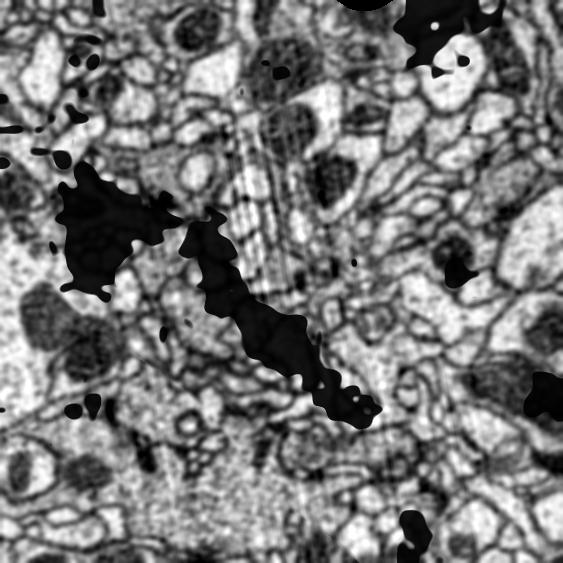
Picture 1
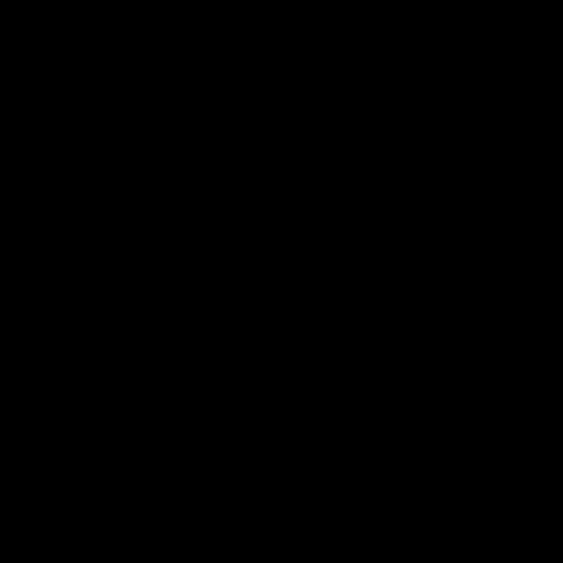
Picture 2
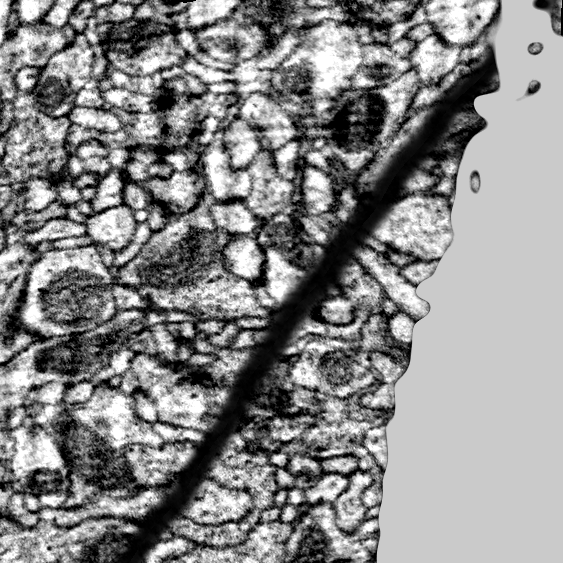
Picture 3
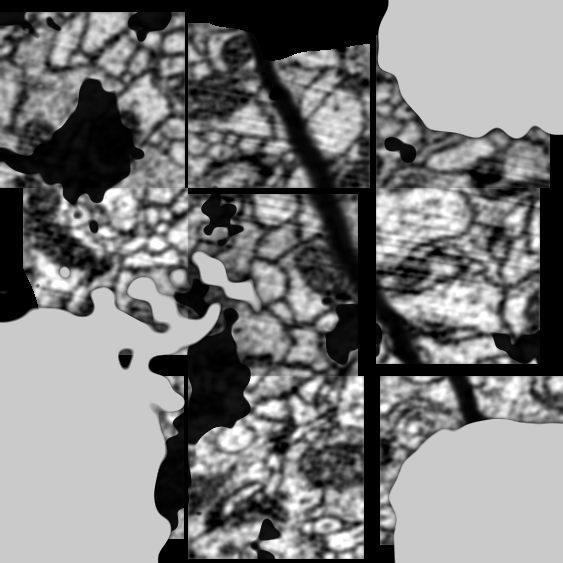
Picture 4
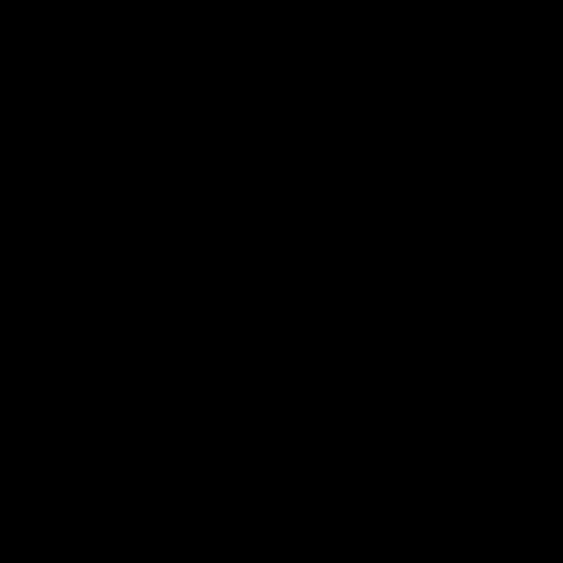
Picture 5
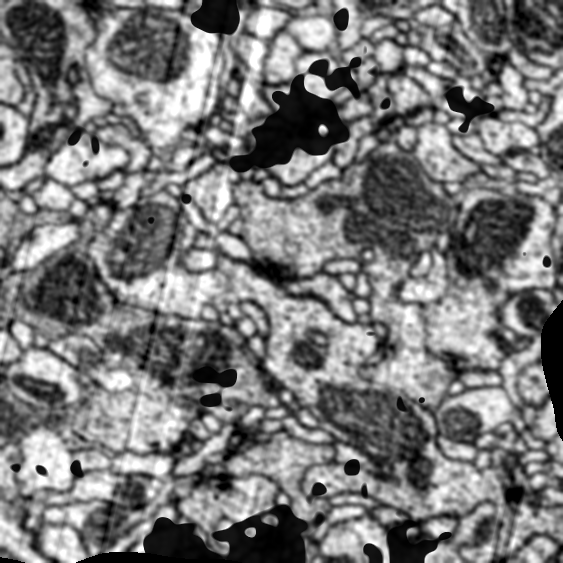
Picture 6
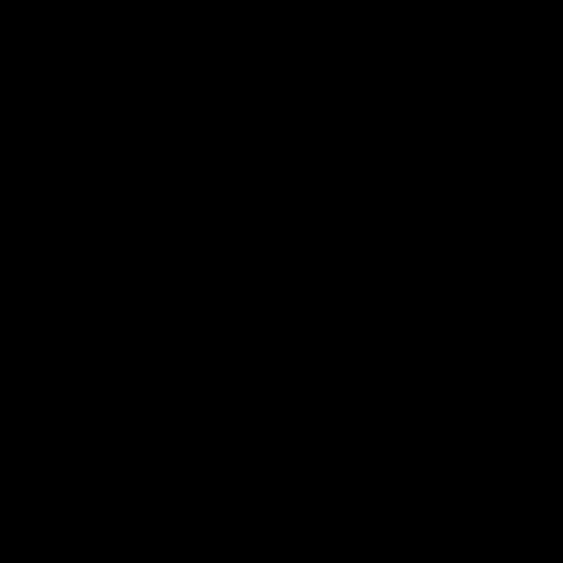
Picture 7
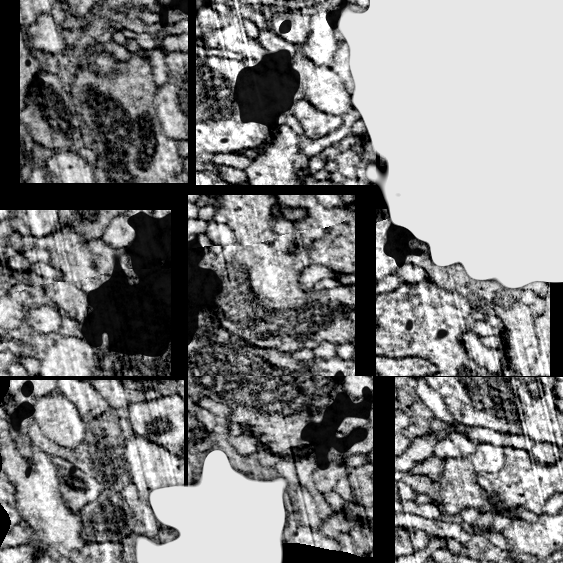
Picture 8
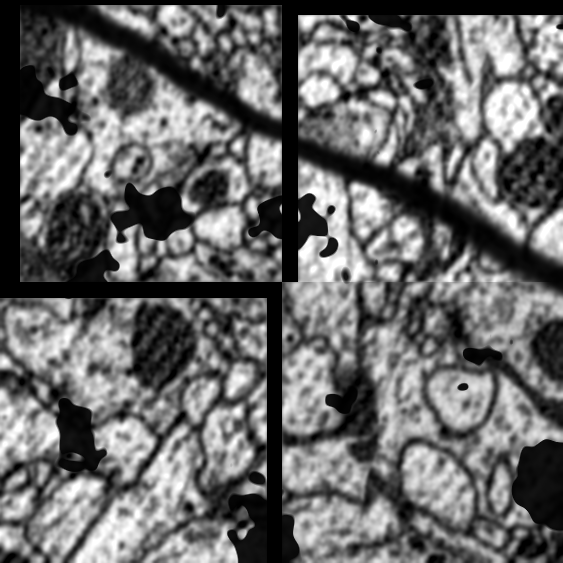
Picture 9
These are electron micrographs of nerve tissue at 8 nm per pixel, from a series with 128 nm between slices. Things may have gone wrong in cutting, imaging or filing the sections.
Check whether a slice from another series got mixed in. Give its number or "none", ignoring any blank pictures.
9

